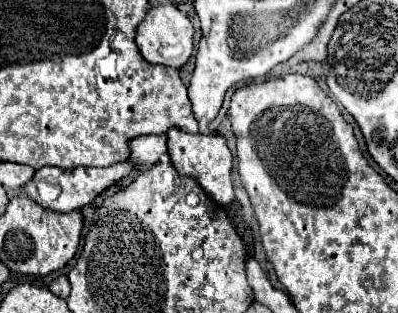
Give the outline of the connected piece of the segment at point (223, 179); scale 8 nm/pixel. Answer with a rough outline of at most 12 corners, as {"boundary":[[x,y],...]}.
{"boundary":[[168,131],[178,175],[220,205],[234,201],[222,135]]}

